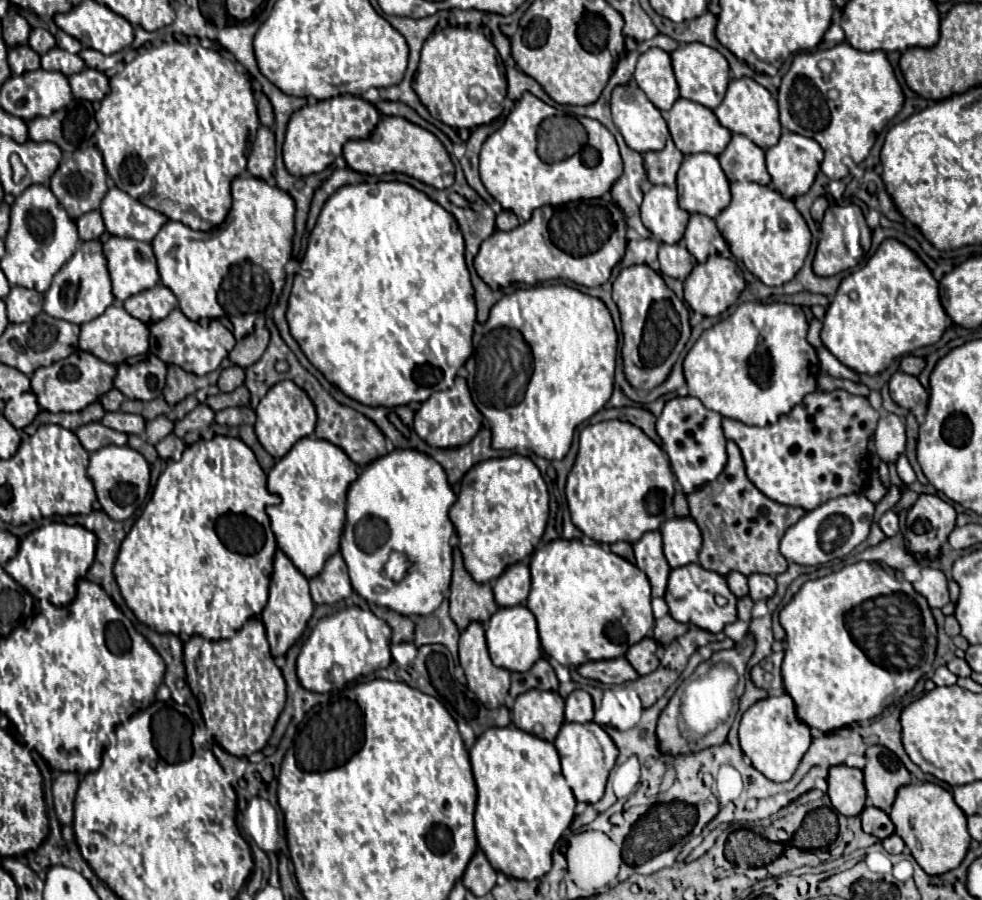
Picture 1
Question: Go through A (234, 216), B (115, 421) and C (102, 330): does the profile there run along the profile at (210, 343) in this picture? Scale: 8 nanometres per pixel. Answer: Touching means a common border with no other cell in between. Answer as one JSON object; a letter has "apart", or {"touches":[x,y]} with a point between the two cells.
{"A":{"touches":[187,316]},"B":"apart","C":{"touches":[148,338]}}

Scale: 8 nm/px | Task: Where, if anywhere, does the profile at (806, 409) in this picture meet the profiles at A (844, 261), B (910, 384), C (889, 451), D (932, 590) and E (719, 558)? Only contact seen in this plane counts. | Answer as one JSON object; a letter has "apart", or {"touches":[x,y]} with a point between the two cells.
{"A":"apart","B":"apart","C":{"touches":[876,424]},"D":"apart","E":{"touches":[756,486]}}

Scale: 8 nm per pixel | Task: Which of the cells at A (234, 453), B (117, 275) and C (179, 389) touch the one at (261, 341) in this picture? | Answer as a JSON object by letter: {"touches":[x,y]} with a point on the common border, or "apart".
{"A":"apart","B":"apart","C":"apart"}

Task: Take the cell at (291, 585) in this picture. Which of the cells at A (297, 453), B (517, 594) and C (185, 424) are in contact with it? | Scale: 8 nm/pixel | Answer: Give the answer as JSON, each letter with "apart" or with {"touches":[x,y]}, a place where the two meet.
{"A":{"touches":[293,564]},"B":"apart","C":"apart"}

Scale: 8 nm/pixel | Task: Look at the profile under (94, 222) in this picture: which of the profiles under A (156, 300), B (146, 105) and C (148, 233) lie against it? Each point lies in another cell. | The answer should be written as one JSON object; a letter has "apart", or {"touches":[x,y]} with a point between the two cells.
{"A":"apart","B":"apart","C":{"touches":[102,220]}}

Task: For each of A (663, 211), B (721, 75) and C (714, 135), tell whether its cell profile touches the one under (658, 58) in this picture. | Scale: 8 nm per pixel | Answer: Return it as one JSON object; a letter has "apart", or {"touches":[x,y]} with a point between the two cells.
{"A":"apart","B":{"touches":[674,75]},"C":{"touches":[672,105]}}

